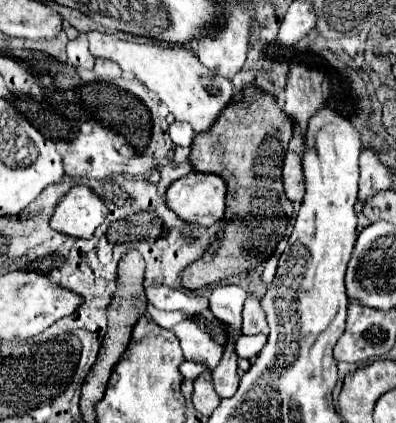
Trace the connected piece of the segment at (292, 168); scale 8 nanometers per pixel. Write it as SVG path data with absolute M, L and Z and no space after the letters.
M294 151L286 153L282 183L290 201L302 201L306 181L304 181L304 171L302 171L302 159Z

